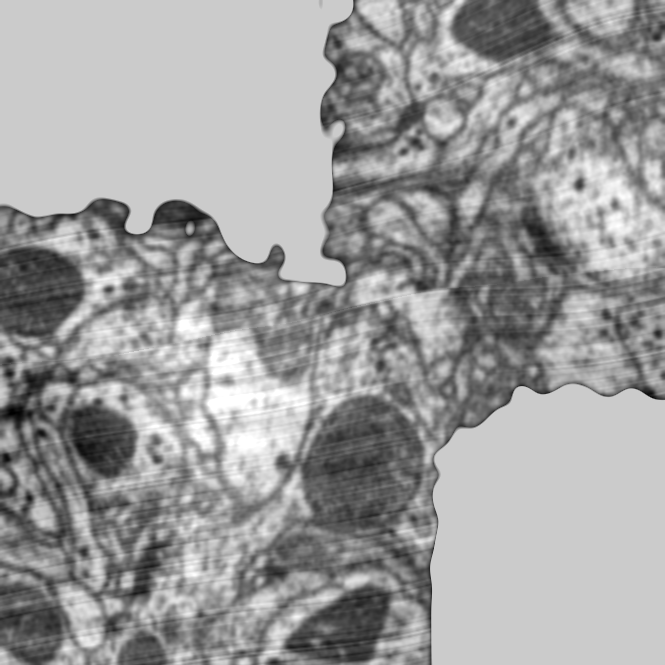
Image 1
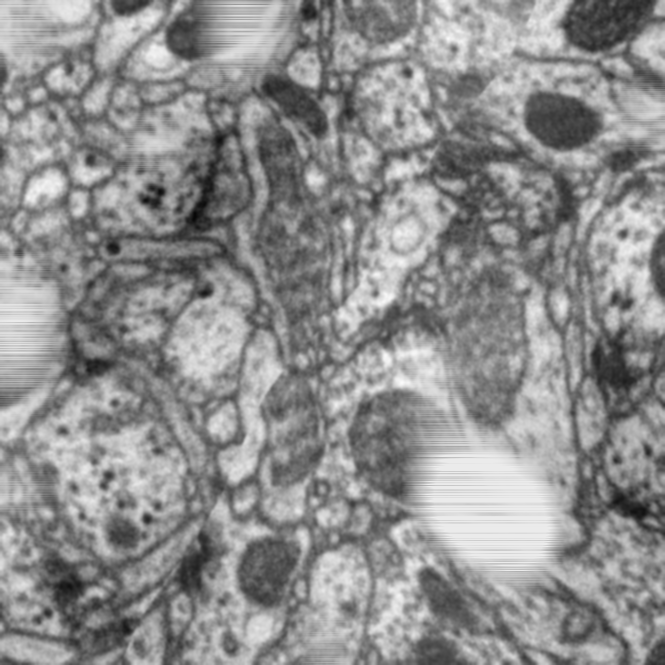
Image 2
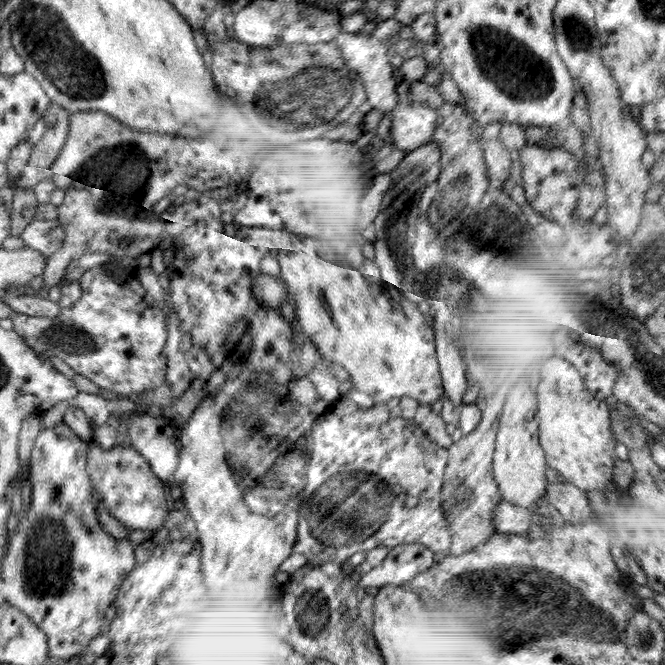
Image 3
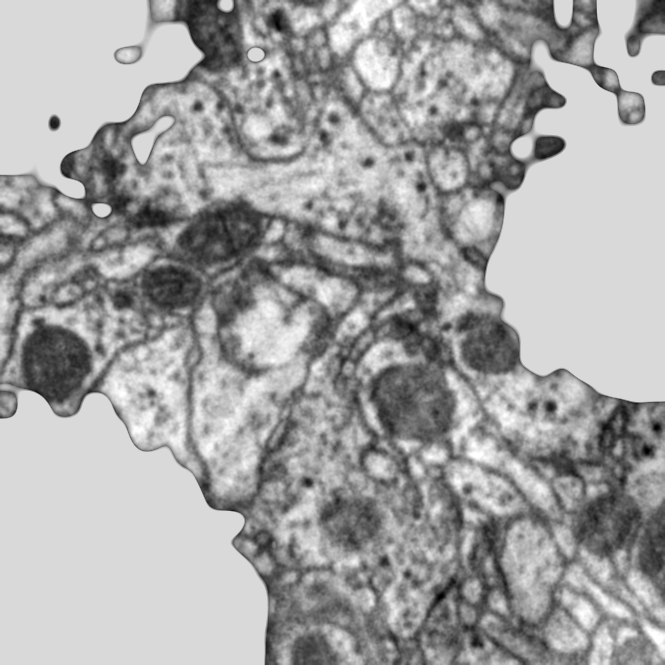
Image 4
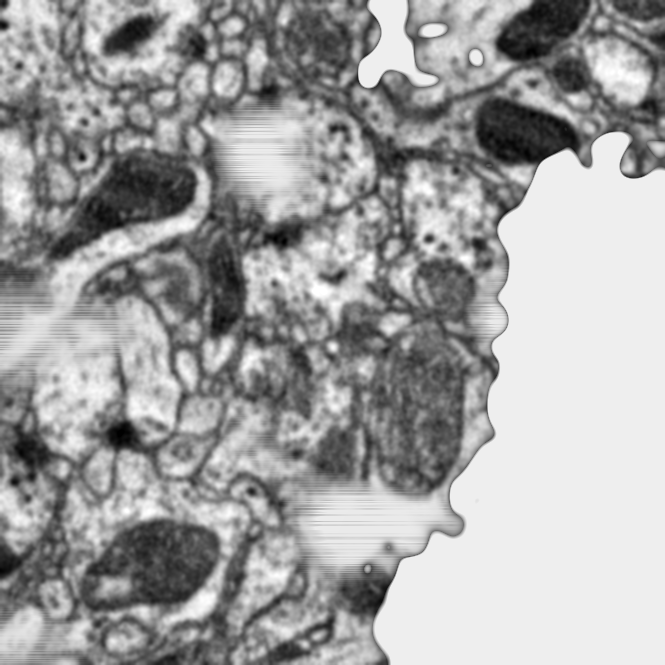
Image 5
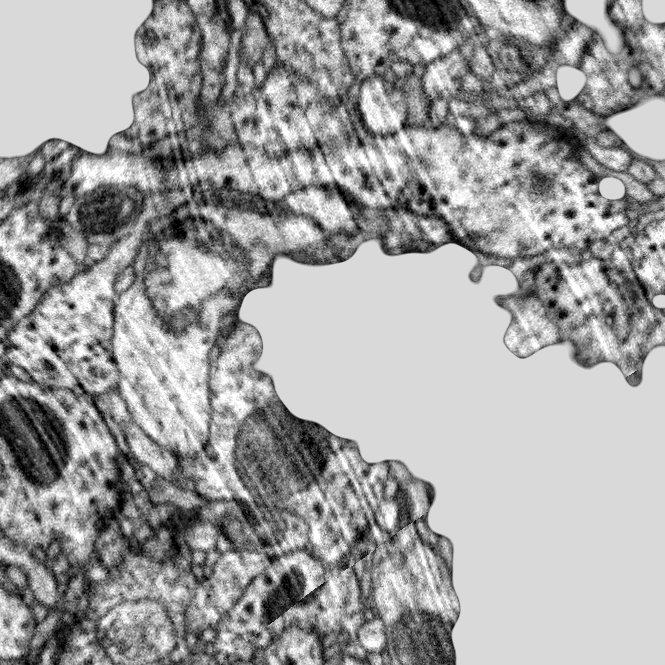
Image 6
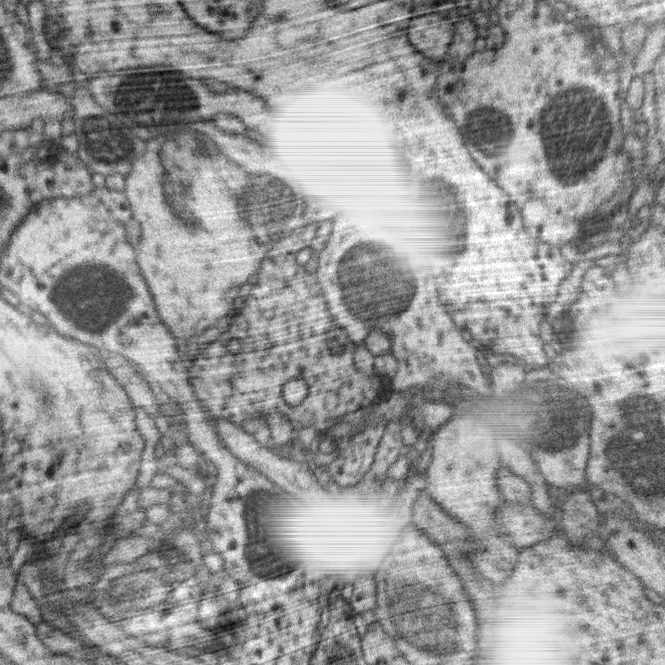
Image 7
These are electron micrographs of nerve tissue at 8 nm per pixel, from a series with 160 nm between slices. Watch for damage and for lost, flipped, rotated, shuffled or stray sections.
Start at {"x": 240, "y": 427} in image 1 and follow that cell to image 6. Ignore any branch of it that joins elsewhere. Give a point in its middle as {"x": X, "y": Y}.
{"x": 165, "y": 323}

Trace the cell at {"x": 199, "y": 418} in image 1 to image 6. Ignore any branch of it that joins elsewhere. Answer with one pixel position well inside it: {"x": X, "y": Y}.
{"x": 142, "y": 447}

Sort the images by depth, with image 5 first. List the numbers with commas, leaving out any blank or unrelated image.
5, 3, 2, 1, 6, 4, 7

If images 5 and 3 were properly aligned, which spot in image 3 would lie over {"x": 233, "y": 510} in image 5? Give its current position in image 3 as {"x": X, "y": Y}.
{"x": 429, "y": 560}

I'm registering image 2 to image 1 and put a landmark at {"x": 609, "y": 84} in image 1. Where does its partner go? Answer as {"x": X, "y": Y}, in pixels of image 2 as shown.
{"x": 144, "y": 80}

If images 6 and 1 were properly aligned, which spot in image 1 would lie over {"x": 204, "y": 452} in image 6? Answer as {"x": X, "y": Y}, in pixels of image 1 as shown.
{"x": 281, "y": 459}

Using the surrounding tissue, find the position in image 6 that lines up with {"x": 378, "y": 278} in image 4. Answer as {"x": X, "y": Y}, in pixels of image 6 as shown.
{"x": 311, "y": 230}

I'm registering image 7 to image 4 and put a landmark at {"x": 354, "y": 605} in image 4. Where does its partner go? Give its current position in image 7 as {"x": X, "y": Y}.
{"x": 306, "y": 474}

